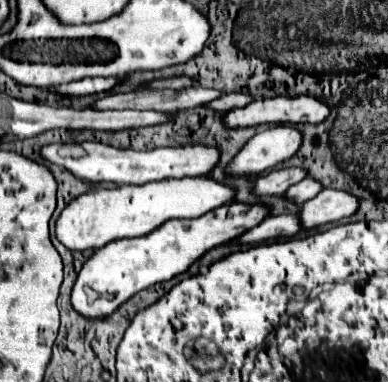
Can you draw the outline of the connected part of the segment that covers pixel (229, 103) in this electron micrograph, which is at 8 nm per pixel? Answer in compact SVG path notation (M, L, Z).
M230 93L230 95L222 95L218 101L206 103L206 107L212 109L214 113L226 113L226 111L238 109L238 107L242 107L242 105L248 105L250 101L252 101L250 95L244 95L244 93Z

